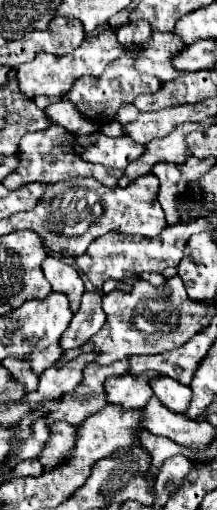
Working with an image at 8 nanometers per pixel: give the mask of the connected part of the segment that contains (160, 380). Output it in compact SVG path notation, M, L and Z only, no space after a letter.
M156 377L152 383L154 395L162 401L162 405L166 405L170 411L174 413L184 413L190 405L190 397L192 397L192 389L174 381L172 377Z

